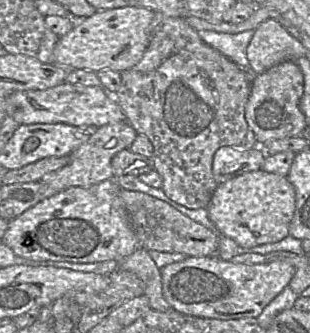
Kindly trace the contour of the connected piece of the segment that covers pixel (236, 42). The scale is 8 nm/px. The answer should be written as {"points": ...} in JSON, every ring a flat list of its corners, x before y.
{"points":[[200,30,198,33,204,43,219,50,238,66,249,70,247,48,254,36,255,30,246,30,236,34,213,30]]}

